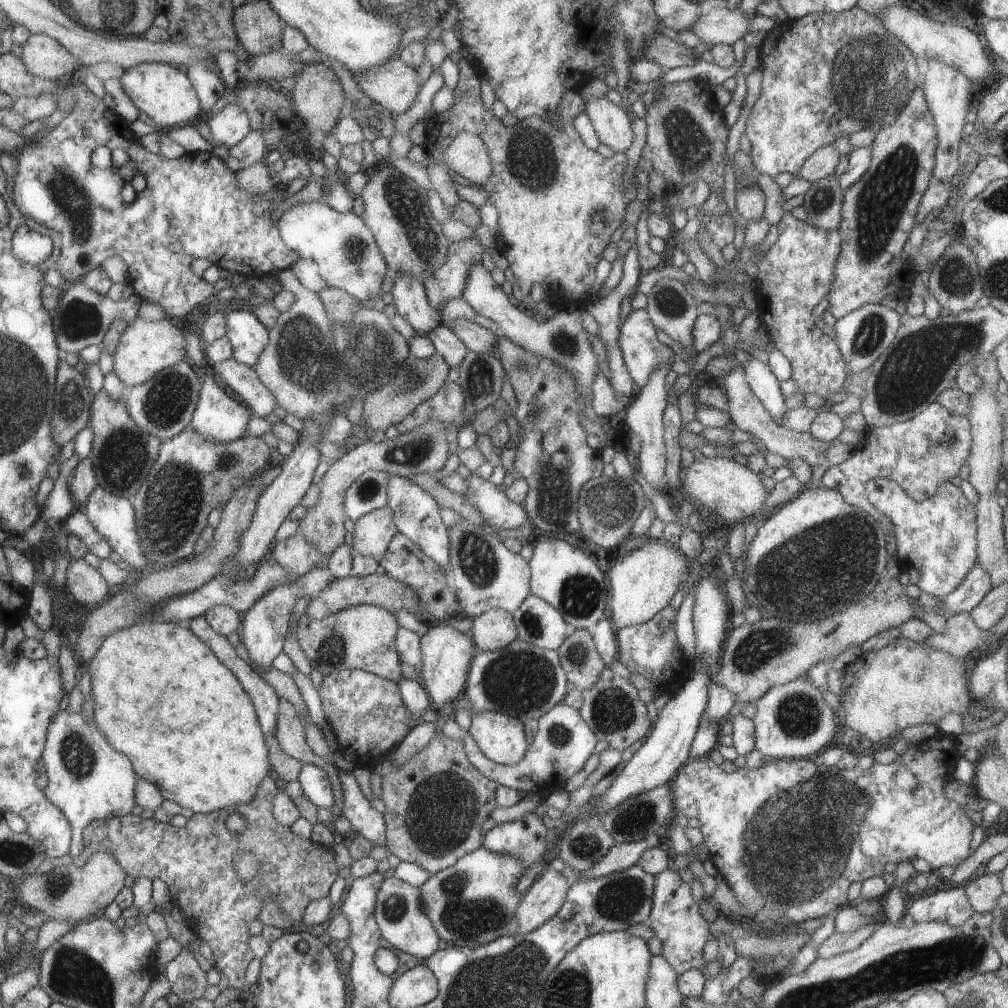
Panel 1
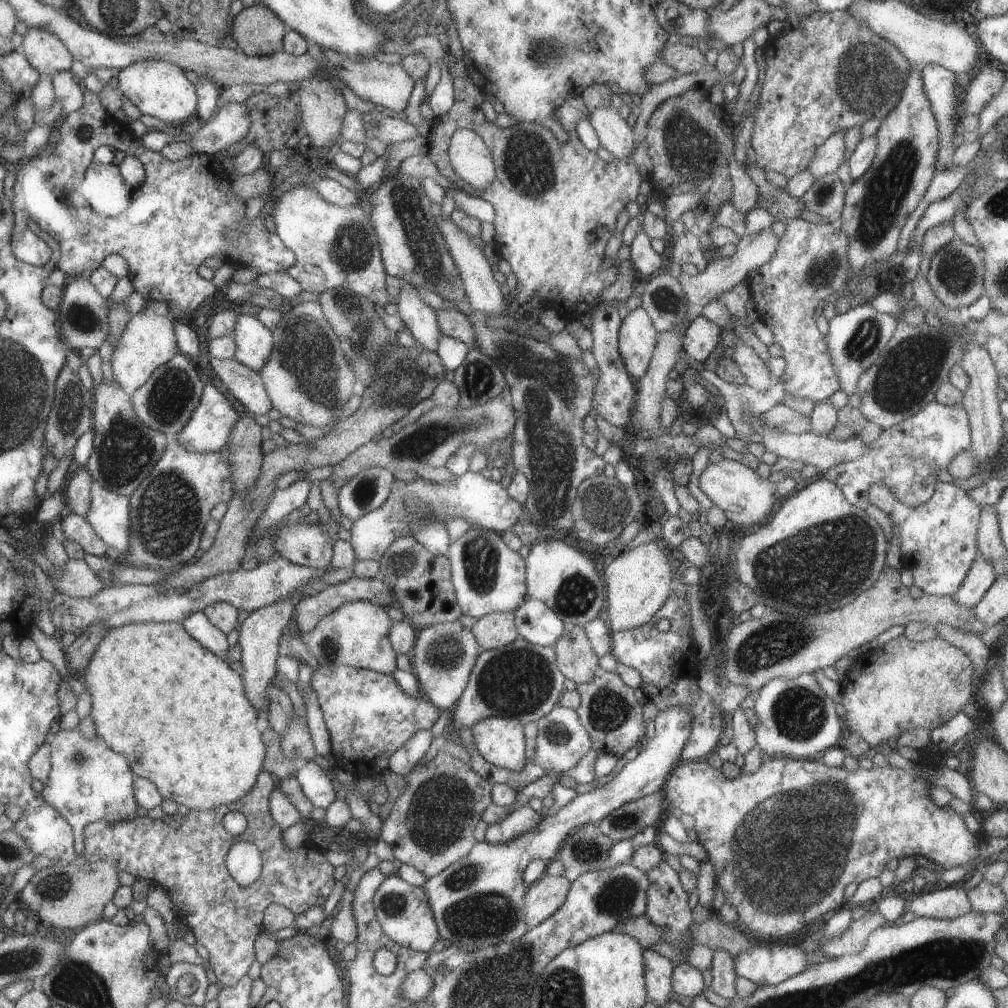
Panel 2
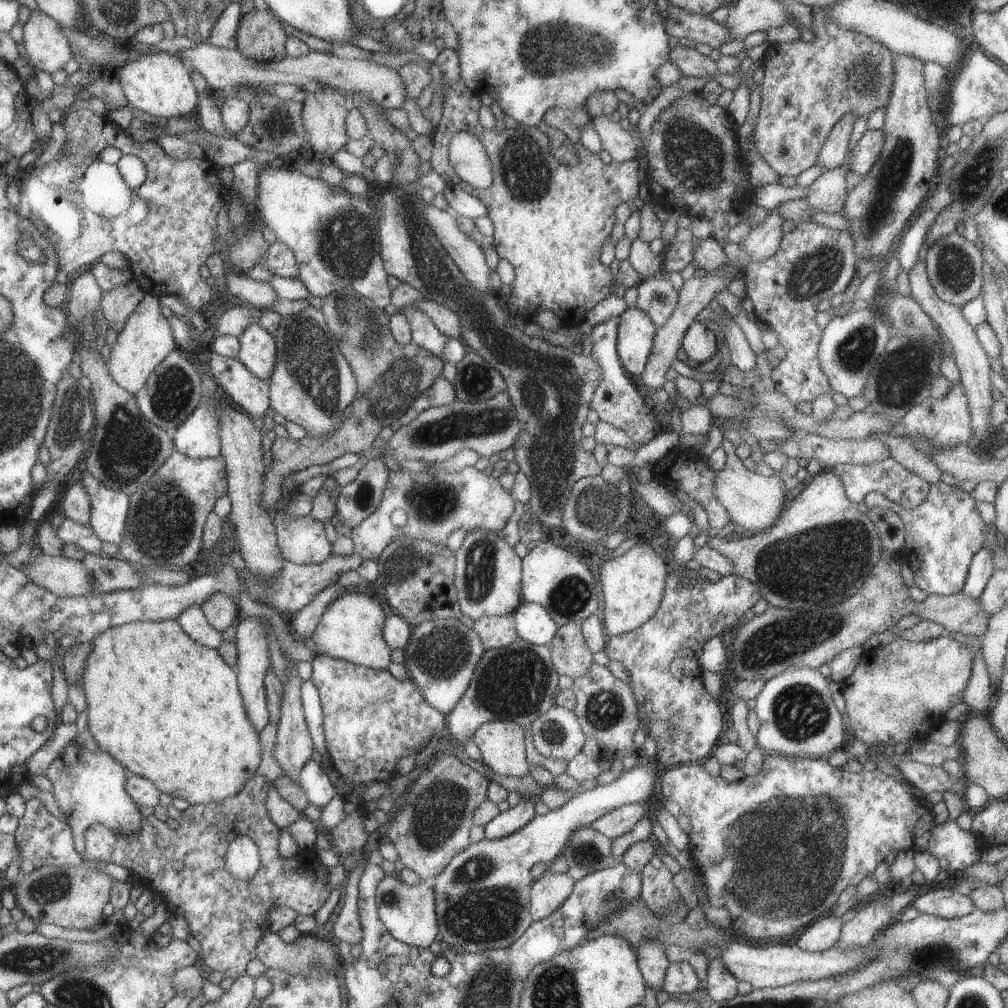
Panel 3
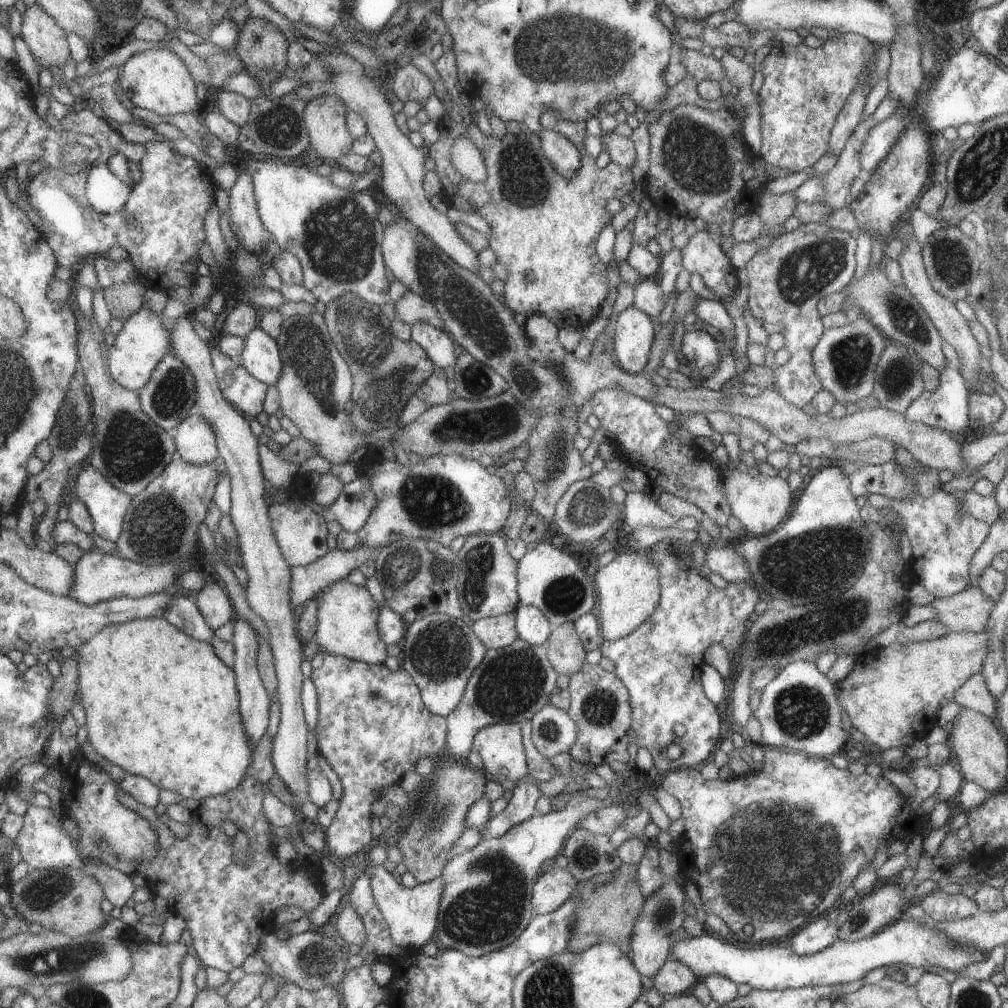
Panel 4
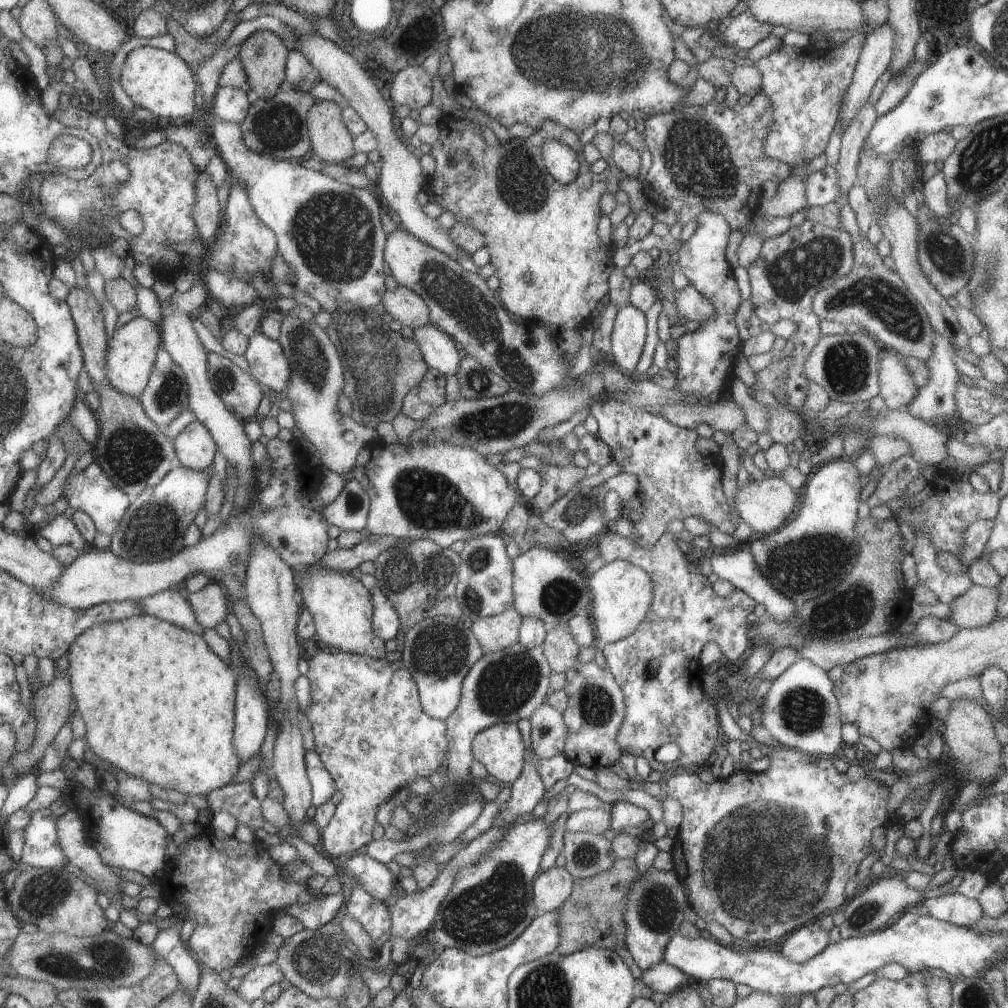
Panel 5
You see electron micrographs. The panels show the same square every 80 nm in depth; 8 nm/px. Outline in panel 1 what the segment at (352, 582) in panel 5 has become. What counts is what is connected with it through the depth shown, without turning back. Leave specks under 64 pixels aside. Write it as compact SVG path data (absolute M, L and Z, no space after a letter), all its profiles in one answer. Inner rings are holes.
M354 605L328 615L322 620L309 618L305 612L296 624L297 642L321 676L337 674L340 669L359 669L397 684L401 678L400 661L394 649L399 625L395 616L379 606Z

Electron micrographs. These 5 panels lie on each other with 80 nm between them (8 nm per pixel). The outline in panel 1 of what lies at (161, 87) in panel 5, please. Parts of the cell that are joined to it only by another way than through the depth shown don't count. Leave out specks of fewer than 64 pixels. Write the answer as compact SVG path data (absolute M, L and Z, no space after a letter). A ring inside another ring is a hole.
M145 63L125 69L120 78L123 92L129 97L135 108L155 122L160 131L169 130L189 123L200 116L199 100L193 91L191 82L183 72L166 63Z

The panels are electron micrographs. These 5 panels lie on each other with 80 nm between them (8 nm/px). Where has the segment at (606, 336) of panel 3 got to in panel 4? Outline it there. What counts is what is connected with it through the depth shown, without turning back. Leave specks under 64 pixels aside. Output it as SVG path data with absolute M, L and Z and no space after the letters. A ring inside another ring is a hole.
M617 386L597 390L590 399L592 414L599 421L599 427L613 436L608 442L614 448L615 457L627 467L643 472L649 484L657 490L697 506L717 527L728 524L731 512L723 496L722 472L717 468L689 468L691 462L695 462L695 448L694 437L687 430L674 422L665 422L655 413L651 402L627 394Z

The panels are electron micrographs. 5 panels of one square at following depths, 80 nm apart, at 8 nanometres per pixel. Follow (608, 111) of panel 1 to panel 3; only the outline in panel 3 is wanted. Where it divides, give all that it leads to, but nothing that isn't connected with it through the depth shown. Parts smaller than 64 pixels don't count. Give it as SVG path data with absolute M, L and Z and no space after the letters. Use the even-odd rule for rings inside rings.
M611 116L590 118L590 125L597 134L602 150L609 153L612 161L626 162L637 157L637 146L625 122L613 122Z

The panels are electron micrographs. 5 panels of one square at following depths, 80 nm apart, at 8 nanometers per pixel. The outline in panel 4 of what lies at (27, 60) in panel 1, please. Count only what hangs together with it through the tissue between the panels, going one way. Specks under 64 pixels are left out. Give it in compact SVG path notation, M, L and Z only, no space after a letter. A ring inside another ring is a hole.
M37 2L27 8L23 20L21 37L26 42L38 65L51 69L51 66L63 67L71 60L71 50L69 50L69 43L65 38L68 33Z

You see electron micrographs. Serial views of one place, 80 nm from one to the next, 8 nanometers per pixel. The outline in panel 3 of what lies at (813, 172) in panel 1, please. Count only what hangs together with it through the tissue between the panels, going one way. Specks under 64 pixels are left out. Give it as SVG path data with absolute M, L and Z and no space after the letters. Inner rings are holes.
M847 112L847 114L843 114L843 118L839 122L835 122L835 126L833 126L827 139L823 142L823 146L821 146L819 154L817 154L817 160L815 160L815 164L820 167L821 172L835 170L837 166L843 164L847 155L849 135L855 119L851 112Z

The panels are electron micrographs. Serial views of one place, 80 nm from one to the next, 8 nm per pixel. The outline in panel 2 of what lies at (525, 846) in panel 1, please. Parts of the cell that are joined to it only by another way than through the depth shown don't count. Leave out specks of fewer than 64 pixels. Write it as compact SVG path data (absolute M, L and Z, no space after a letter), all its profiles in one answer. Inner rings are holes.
M528 804L517 808L517 810L511 809L505 818L487 825L484 841L489 844L511 842L513 838L517 838L521 834L527 834L539 820L541 818L538 812Z

